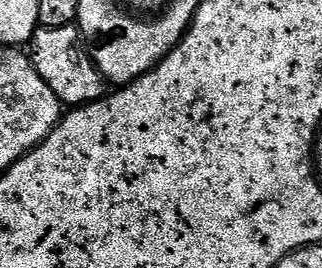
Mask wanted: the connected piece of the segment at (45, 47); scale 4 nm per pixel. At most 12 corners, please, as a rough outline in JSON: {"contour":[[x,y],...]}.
{"contour":[[39,25],[28,53],[63,107],[106,97],[77,25]]}

